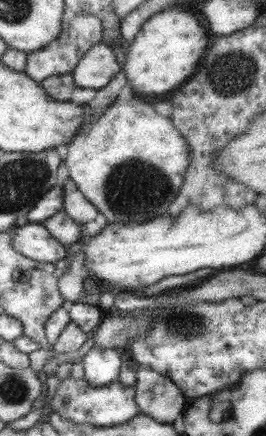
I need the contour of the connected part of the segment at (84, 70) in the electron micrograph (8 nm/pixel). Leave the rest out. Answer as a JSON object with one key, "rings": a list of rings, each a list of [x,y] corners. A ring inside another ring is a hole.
{"rings":[[[102,42],[83,55],[72,72],[76,86],[95,90],[107,86],[121,70],[114,49],[115,47]]]}

